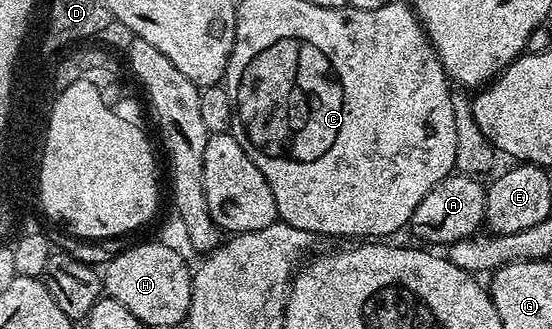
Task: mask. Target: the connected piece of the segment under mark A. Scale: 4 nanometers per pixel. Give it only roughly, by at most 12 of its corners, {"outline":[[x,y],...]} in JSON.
{"outline":[[447,176],[415,205],[408,230],[448,245],[485,223],[486,184]]}

